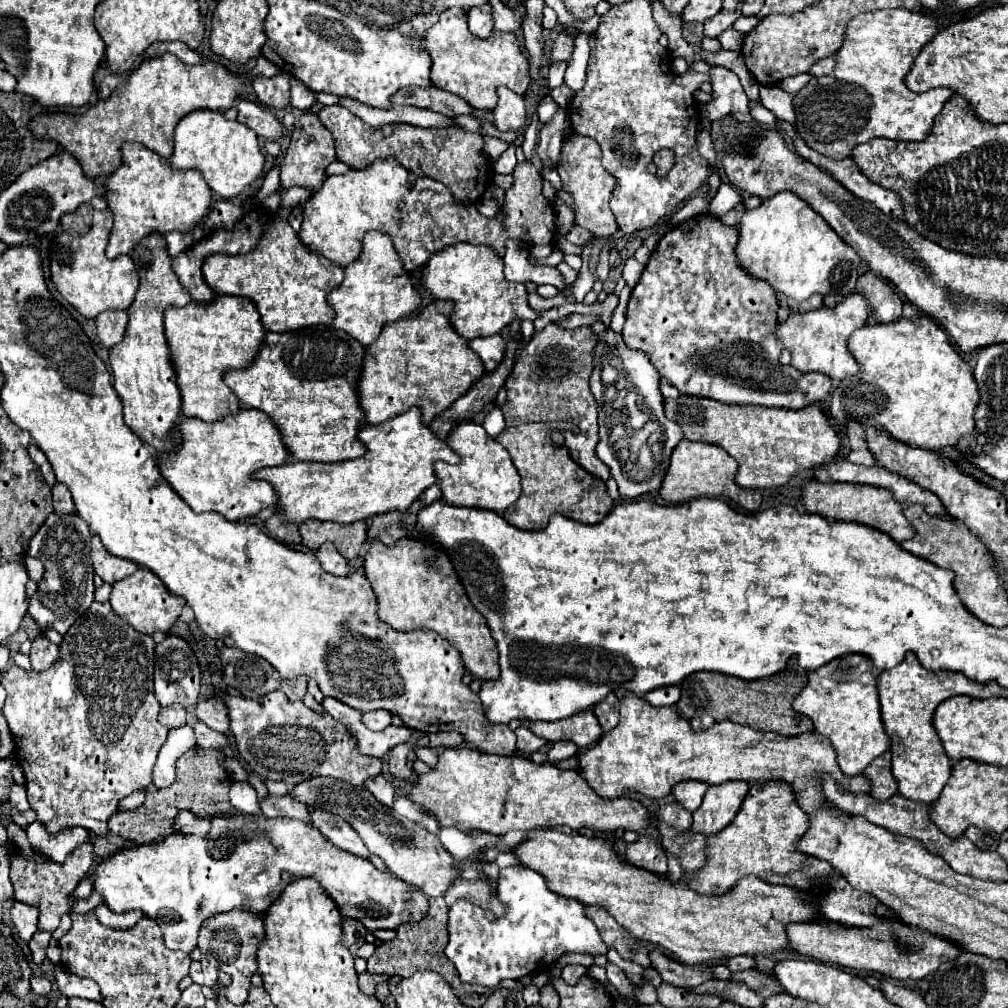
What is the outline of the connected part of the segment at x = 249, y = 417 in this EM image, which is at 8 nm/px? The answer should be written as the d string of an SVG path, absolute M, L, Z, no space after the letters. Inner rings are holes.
M242 409L238 415L222 417L214 423L184 417L178 427L182 429L184 441L176 453L160 459L160 469L164 479L192 507L192 511L214 511L228 521L240 521L278 503L276 489L268 481L252 477L264 467L284 465L290 459L282 433L278 433L280 429L264 411Z

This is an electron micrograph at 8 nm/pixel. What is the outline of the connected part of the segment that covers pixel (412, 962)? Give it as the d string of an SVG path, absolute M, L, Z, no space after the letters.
M434 897L428 901L430 903L430 909L428 913L422 917L420 923L402 923L398 927L398 933L392 941L384 941L376 947L376 953L367 959L367 971L370 973L384 973L384 975L398 975L398 977L408 977L408 975L414 975L416 971L436 971L440 975L444 975L450 985L454 987L456 995L462 997L466 993L492 993L496 989L506 988L512 991L522 991L523 985L519 980L504 980L494 987L494 989L486 989L482 985L470 985L470 983L462 983L454 965L450 965L450 961L446 961L446 955L444 955L444 947L446 947L446 941L448 941L448 929L446 929L446 921L448 921L448 905L444 903L442 897Z

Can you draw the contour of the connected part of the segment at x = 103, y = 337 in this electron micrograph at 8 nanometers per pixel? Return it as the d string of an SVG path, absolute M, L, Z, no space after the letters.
M104 311L96 317L96 331L100 341L106 347L118 345L118 341L124 339L128 325L128 313L126 311Z

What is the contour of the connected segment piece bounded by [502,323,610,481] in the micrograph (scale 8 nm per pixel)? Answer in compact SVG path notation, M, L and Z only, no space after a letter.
M556 323L546 325L542 331L536 331L532 339L524 345L520 357L514 363L512 375L506 381L504 389L508 395L508 401L502 409L506 417L506 425L522 425L522 423L536 423L536 421L570 421L578 425L580 433L576 437L576 449L572 457L576 459L578 465L582 465L588 473L600 477L600 479L610 479L610 469L602 461L598 461L594 449L598 443L598 403L590 391L590 375L594 369L594 349L598 345L598 335L592 331L592 325L582 325L578 329L566 329Z

